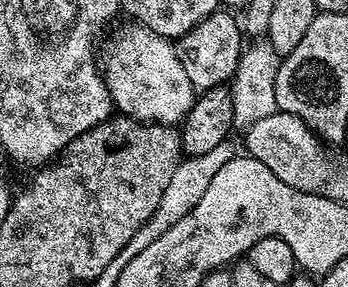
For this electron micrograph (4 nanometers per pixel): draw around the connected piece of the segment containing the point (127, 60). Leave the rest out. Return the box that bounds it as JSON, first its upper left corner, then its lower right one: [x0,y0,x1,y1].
[101,24,197,126]

